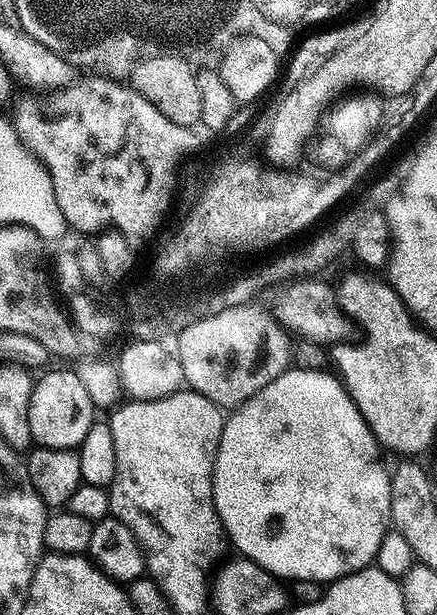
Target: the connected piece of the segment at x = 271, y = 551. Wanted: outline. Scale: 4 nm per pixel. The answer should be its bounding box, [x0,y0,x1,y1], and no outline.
[213,366,392,582]

